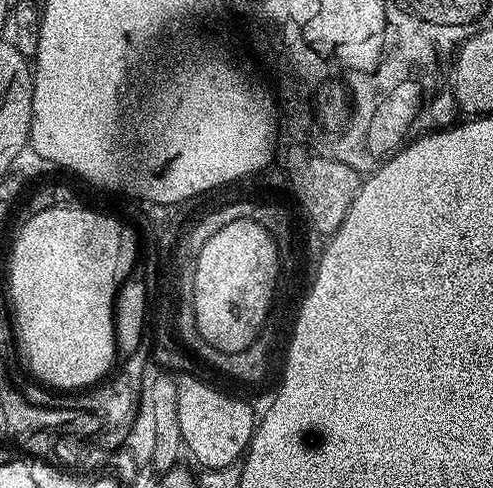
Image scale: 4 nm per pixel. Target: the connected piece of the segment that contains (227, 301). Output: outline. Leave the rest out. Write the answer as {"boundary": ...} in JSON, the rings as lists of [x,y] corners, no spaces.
{"boundary":[[[253,217],[225,224],[220,232],[208,238],[196,260],[194,280],[195,328],[203,341],[226,354],[241,354],[257,341],[274,302],[274,289],[277,291],[280,286],[278,258],[277,242]]]}

